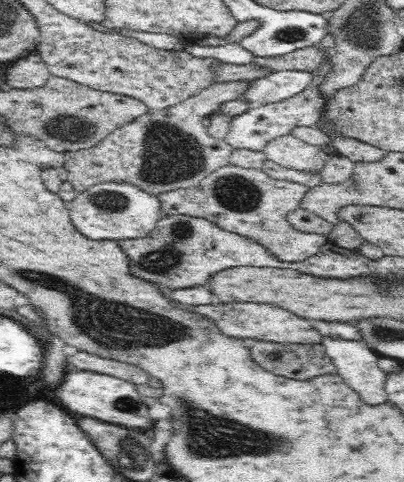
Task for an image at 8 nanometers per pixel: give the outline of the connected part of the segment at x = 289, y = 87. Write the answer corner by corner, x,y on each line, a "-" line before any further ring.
274,71
266,77
253,80
251,88
242,98
256,101
258,105
282,101
304,91
316,78
320,78
320,75
315,71

